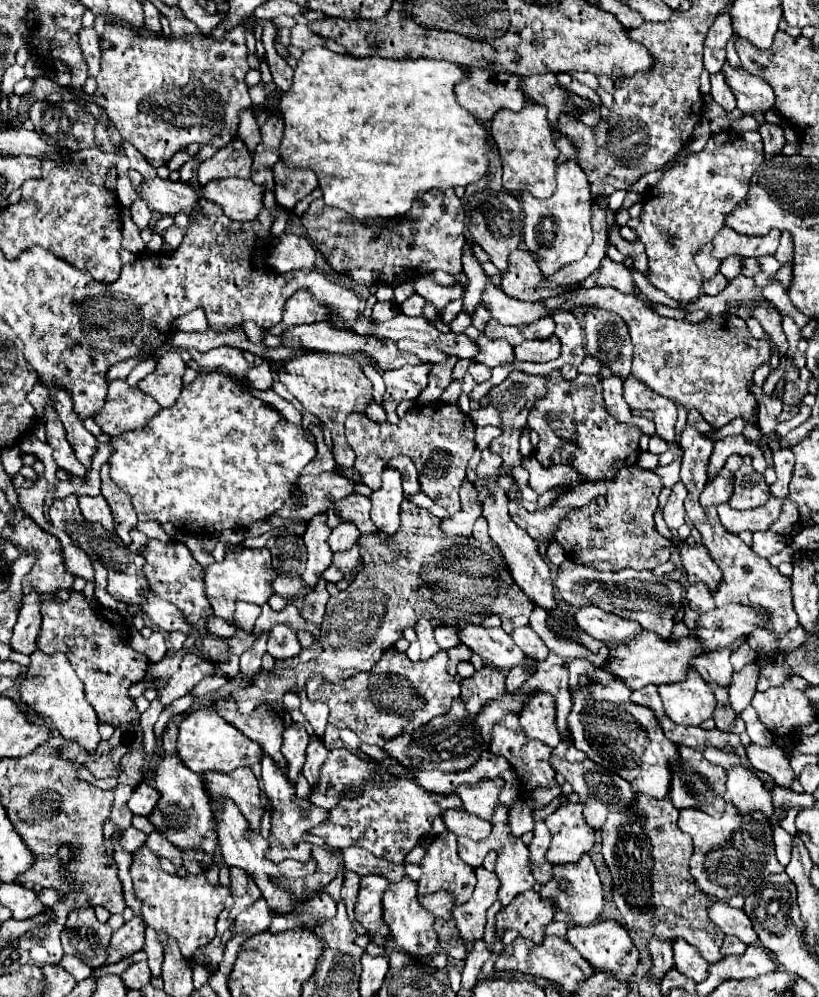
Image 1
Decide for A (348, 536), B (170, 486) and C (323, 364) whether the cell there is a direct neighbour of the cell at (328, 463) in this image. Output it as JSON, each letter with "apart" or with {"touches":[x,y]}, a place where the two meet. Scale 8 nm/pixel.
{"A":"apart","B":{"touches":[310,460]},"C":{"touches":[333,457]}}

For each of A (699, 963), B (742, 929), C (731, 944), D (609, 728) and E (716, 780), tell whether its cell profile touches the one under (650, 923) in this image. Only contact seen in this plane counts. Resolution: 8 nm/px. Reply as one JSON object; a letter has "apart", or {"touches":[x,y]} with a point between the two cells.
{"A":{"touches":[693,946]},"B":{"touches":[712,921]},"C":{"touches":[720,946]},"D":{"touches":[651,796]},"E":{"touches":[673,805]}}

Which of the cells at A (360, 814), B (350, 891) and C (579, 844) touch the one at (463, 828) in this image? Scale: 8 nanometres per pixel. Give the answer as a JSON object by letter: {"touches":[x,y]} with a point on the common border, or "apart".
{"A":{"touches":[451,808]},"B":"apart","C":"apart"}

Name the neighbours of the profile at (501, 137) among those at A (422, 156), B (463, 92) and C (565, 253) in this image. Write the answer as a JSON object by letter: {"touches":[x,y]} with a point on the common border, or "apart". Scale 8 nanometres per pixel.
{"A":{"touches":[492,141]},"B":{"touches":[509,109]},"C":{"touches":[549,196]}}

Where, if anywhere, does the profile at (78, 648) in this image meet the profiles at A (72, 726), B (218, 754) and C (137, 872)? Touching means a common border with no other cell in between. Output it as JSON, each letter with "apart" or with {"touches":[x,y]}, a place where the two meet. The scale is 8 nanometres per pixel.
{"A":{"touches":[77,677]},"B":"apart","C":"apart"}

